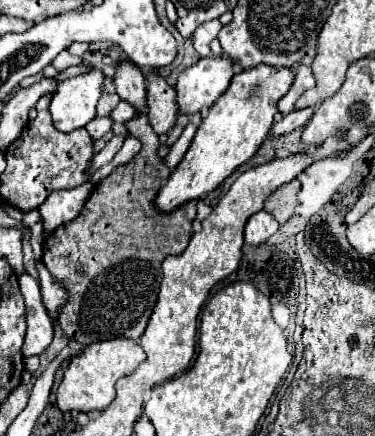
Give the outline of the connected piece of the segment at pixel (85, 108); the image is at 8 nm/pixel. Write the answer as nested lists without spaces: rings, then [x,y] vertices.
[[[99,69],[69,77],[59,83],[49,105],[51,119],[57,131],[71,133],[95,119],[95,107],[101,97],[101,83],[103,73]]]

